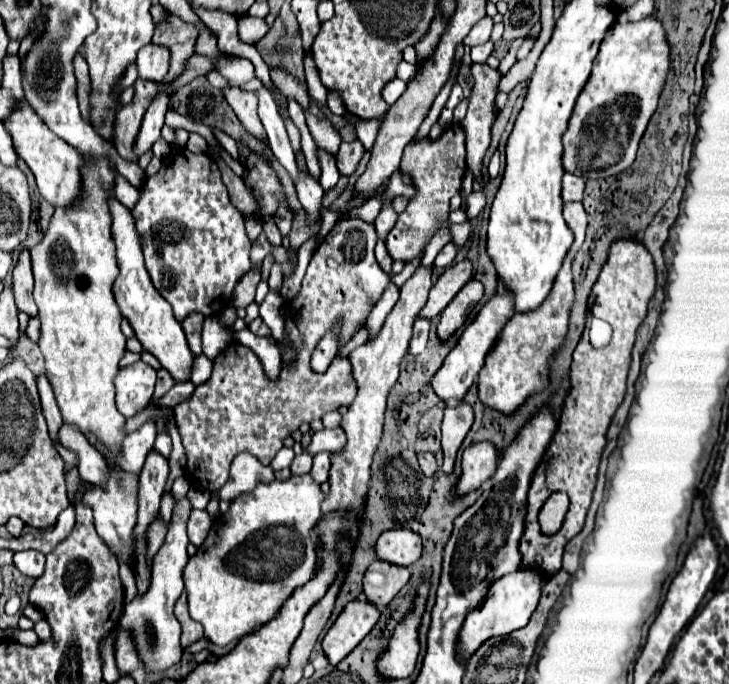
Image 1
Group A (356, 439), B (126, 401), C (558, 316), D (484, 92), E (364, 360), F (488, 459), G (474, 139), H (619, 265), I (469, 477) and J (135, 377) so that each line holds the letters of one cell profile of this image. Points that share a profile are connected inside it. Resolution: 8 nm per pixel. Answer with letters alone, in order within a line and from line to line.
A E
B J
C
D G
F I
H

